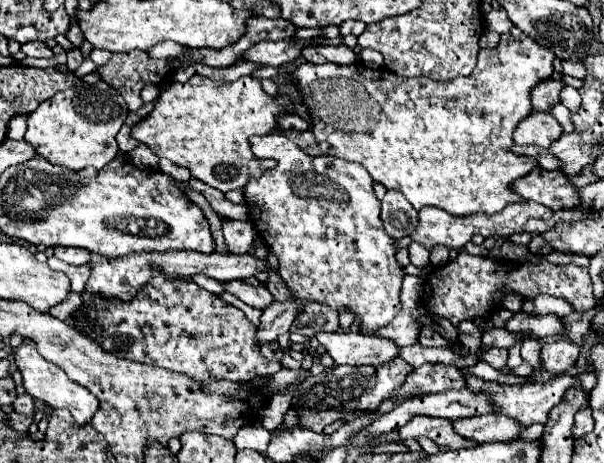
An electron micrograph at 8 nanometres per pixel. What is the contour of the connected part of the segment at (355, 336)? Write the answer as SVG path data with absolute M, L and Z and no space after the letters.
M330 332L318 334L318 342L328 350L336 364L350 366L382 366L398 358L400 348L394 340L384 336L362 336L358 332Z

